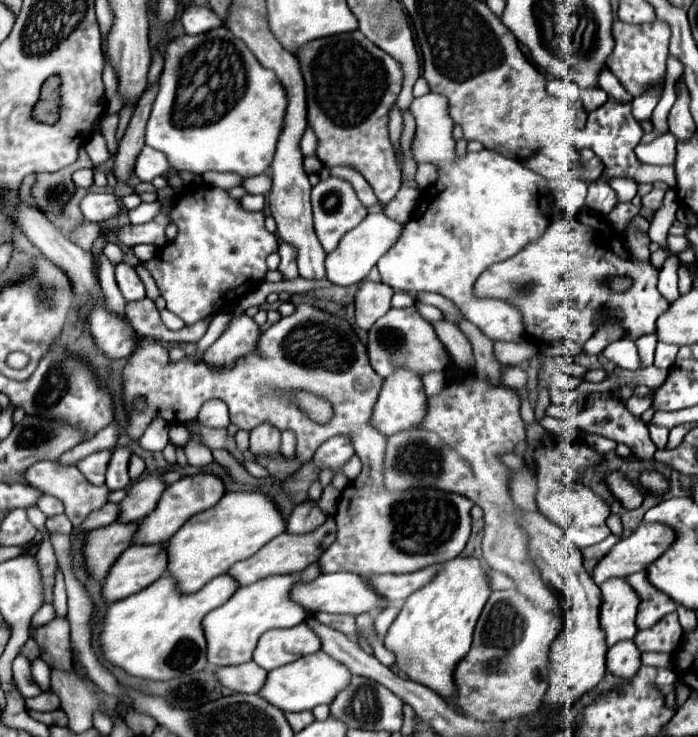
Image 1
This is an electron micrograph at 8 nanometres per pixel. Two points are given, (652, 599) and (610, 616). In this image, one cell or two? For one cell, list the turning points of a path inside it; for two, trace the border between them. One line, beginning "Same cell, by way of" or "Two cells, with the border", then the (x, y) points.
Two cells, with the border (627, 578), (627, 581), (635, 588), (635, 591), (642, 599), (636, 618), (638, 630)

